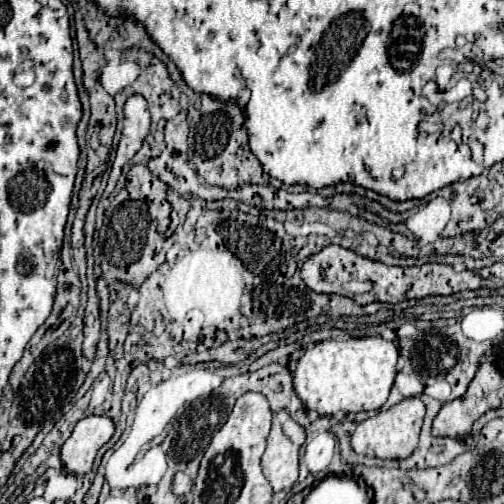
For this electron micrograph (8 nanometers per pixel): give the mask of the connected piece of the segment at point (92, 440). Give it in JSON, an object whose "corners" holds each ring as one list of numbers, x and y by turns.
{"corners":[[89,415,77,421,73,433,61,447,61,461,65,469,73,475,89,473,97,451,111,439,113,431,115,425,105,415]]}

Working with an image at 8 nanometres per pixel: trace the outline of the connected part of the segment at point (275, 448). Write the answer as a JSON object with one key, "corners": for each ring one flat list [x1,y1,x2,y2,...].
{"corners":[[287,411,273,415,273,427,267,437,267,449,261,459,263,475,269,479,273,491,291,489,299,471,299,447,305,441,305,431,293,423]]}

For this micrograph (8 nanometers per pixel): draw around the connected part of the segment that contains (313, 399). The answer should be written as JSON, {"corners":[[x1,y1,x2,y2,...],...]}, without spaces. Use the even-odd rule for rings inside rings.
{"corners":[[359,337,359,339,347,339,347,341,321,341,315,345,309,345,303,353,303,357,297,361,297,369,293,373,293,389,297,397,303,401,307,409,317,411,319,415,335,415,339,411,343,413,359,413,359,411,377,411,389,397,393,379,397,375,397,345,393,341,385,341,383,337]]}

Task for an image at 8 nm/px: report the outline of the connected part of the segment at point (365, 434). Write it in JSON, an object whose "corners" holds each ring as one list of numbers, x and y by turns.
{"corners":[[407,397,401,403,393,405,387,411,379,411,377,415,361,421,351,435,351,447,359,455,379,457,379,459,405,459,409,457,419,439,421,423,425,415,425,403,419,397]]}

